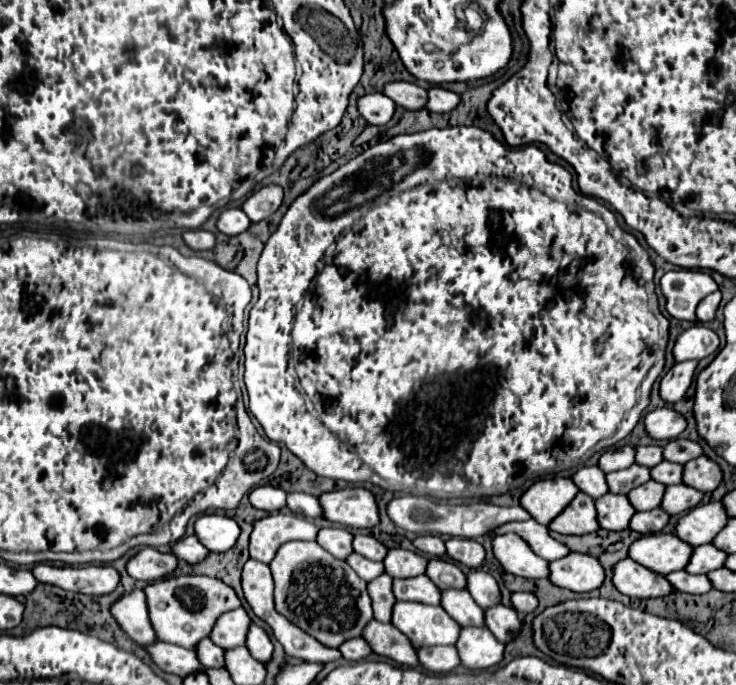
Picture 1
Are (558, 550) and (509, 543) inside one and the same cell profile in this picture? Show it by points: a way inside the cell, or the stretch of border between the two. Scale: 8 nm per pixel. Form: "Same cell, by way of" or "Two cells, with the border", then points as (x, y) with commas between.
Two cells, with the border (492, 537), (507, 533), (517, 534), (528, 544), (529, 549), (536, 556), (544, 558), (549, 563)

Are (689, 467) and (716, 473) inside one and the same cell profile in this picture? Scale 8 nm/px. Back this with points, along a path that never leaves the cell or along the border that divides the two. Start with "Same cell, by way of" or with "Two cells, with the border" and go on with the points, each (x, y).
Same cell, by way of (696, 478)

